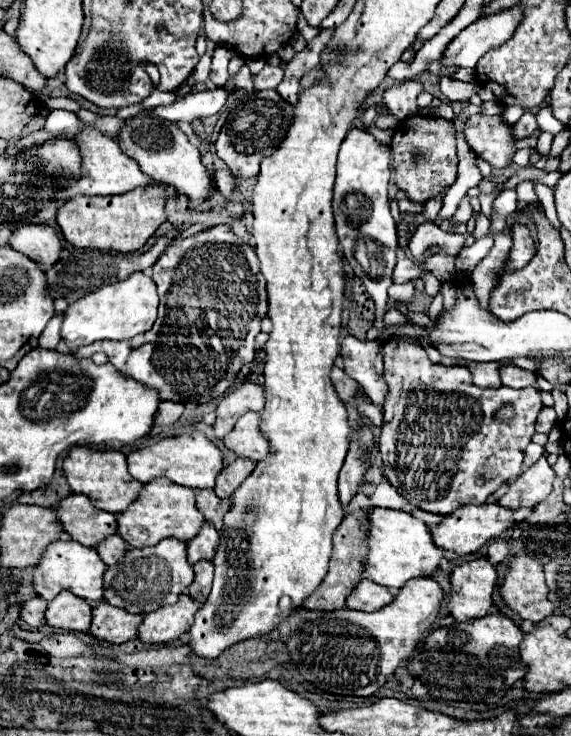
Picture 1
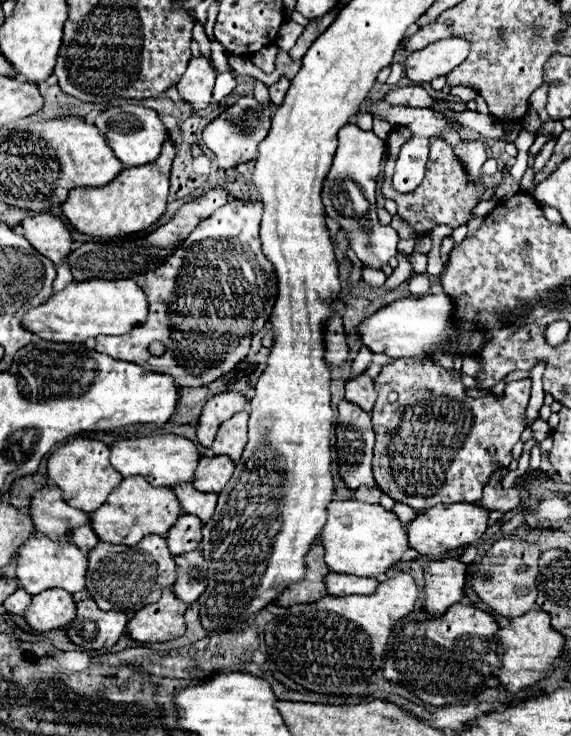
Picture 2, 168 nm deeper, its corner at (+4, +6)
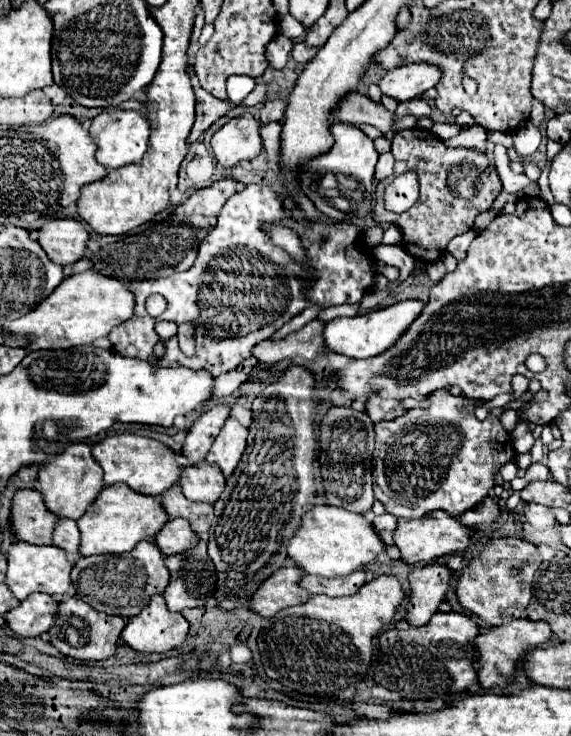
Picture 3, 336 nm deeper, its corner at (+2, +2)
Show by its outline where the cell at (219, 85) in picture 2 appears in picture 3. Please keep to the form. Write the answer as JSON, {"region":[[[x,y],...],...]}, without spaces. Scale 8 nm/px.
{"region":[[[231,76],[227,80],[227,100],[229,102],[241,102],[251,90],[255,88],[255,78],[251,76]]]}

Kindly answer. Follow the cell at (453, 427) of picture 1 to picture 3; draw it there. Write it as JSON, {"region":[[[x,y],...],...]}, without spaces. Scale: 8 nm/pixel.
{"region":[[[437,390],[435,394],[431,394],[429,402],[431,402],[431,406],[429,406],[427,410],[415,408],[415,410],[409,410],[405,416],[397,418],[397,420],[377,422],[377,424],[375,424],[375,464],[373,464],[373,480],[375,480],[375,482],[373,482],[373,492],[375,492],[375,498],[385,506],[385,510],[387,510],[389,514],[393,514],[393,516],[397,516],[397,518],[405,518],[405,520],[423,518],[425,514],[435,512],[435,510],[443,510],[443,512],[447,512],[449,516],[461,516],[465,510],[473,508],[475,504],[479,504],[479,502],[489,494],[489,490],[495,486],[493,474],[495,474],[505,462],[509,462],[509,460],[515,458],[515,450],[513,450],[513,444],[511,444],[511,436],[509,436],[509,432],[503,430],[503,426],[501,426],[501,422],[499,422],[499,416],[491,416],[491,414],[489,414],[487,420],[479,422],[479,420],[475,418],[475,408],[477,408],[475,402],[463,400],[463,396],[457,398],[457,396],[453,396],[449,390]]]}

